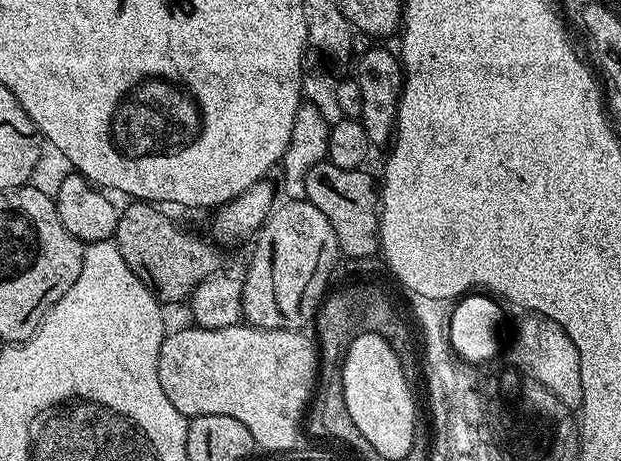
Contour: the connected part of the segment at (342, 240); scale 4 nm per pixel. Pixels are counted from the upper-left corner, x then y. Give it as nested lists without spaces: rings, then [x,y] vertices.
[[[329,160],[318,162],[306,177],[305,199],[320,208],[328,216],[333,231],[336,232],[339,251],[350,258],[370,258],[379,253],[378,245],[378,207],[379,195],[376,193],[376,178],[365,174],[365,169],[349,170],[336,168]]]

